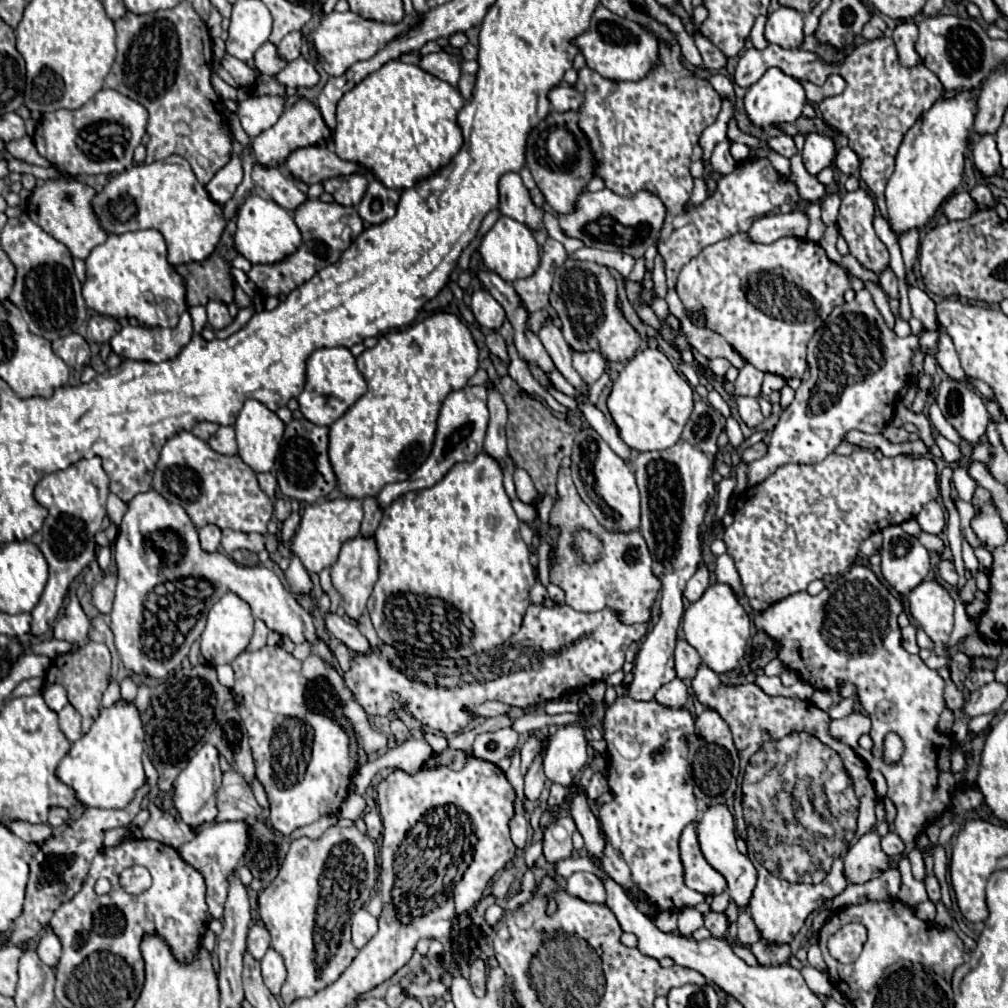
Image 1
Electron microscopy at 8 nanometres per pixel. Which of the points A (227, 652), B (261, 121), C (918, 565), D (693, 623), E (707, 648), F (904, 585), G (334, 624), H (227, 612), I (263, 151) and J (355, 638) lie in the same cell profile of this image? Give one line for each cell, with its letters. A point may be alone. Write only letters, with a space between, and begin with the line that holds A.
A H
B
C F
D E
G J
I

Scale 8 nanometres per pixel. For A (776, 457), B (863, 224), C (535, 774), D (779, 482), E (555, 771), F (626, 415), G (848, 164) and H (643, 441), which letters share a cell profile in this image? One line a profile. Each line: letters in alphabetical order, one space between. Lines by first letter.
A
B
C
D
E
F H
G

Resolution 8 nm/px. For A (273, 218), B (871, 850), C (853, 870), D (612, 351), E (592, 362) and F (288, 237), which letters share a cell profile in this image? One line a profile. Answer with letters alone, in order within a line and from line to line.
A F
B C
D
E

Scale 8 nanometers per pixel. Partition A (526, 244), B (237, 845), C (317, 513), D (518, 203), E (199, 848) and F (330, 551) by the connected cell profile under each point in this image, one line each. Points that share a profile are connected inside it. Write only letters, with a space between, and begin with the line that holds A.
A
B E
C F
D

